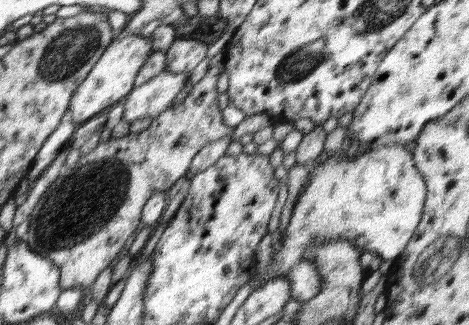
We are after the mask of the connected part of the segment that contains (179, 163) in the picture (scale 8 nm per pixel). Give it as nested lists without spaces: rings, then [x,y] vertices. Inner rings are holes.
[[[225,50],[212,57],[207,73],[193,86],[181,105],[162,111],[152,118],[147,129],[133,133],[133,137],[127,134],[119,139],[99,142],[93,151],[82,155],[73,167],[64,167],[59,177],[47,188],[31,212],[25,242],[33,253],[58,265],[61,289],[83,287],[87,290],[91,287],[97,276],[124,252],[123,245],[128,245],[140,229],[142,207],[149,197],[155,192],[167,192],[173,184],[181,182],[200,149],[234,131],[233,126],[228,126],[222,120],[216,88],[219,74],[225,71],[226,58]]]

